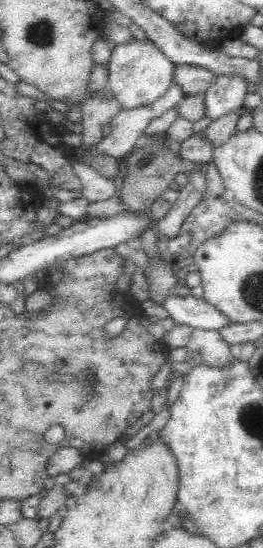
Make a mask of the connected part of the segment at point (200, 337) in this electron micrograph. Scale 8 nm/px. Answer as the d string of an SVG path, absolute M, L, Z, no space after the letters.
M192 328L186 348L196 351L205 362L212 364L223 363L230 354L230 346L218 329Z

